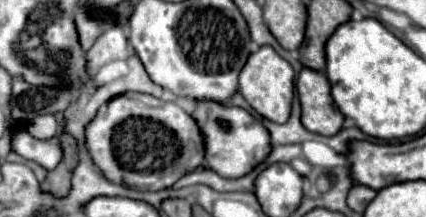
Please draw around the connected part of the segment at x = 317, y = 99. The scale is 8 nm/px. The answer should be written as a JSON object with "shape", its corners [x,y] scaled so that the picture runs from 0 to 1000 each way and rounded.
{"shape":[[[709,318],[695,364],[695,419],[709,493],[709,576],[746,622],[789,622],[803,594],[808,530],[775,447],[775,382],[756,327]]]}

